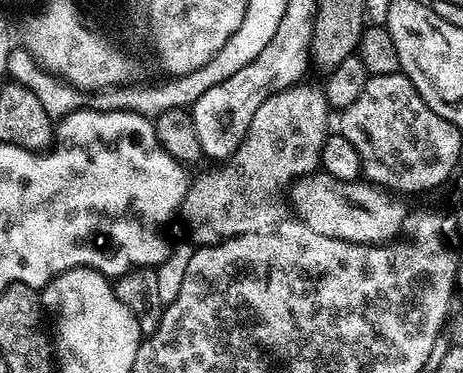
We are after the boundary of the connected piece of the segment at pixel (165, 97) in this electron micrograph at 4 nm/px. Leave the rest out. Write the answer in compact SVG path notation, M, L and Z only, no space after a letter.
M262 16L243 17L242 26L238 26L238 30L234 30L234 34L226 42L226 46L222 46L222 50L218 50L218 54L214 58L210 58L210 62L206 62L206 66L185 76L164 78L161 84L148 84L145 88L117 86L111 90L84 92L84 108L99 112L129 112L149 118L161 116L171 108L191 109L192 104L198 102L198 98L202 98L202 94L206 94L206 90L218 86L218 82L226 82L226 78L238 74L238 70L242 70L242 66L250 66L250 62L254 62L254 58L258 58L258 54L262 54L262 49L269 44L270 38L274 38L277 30L278 22L266 24L266 22L262 22Z

